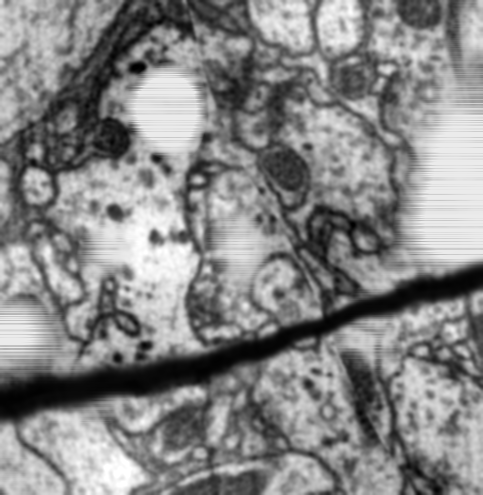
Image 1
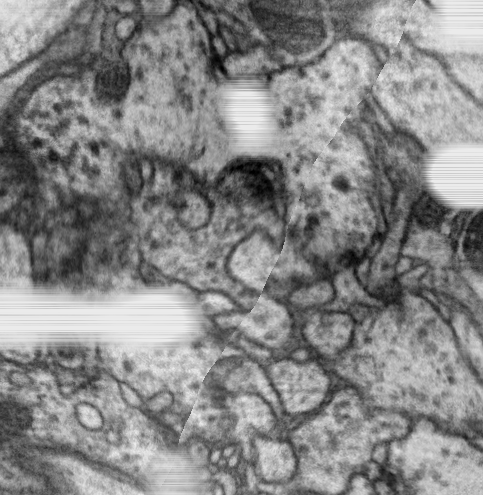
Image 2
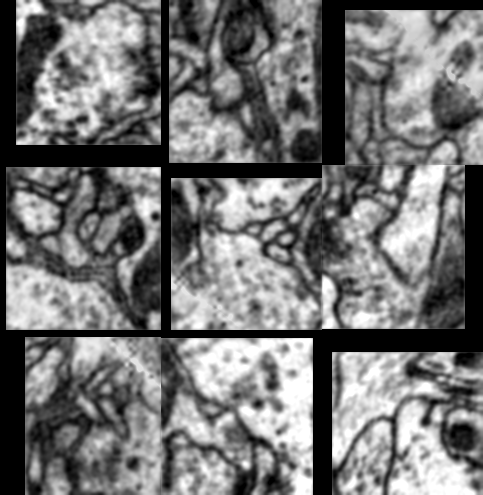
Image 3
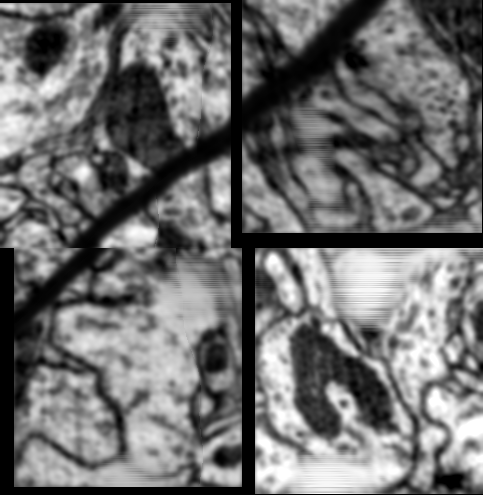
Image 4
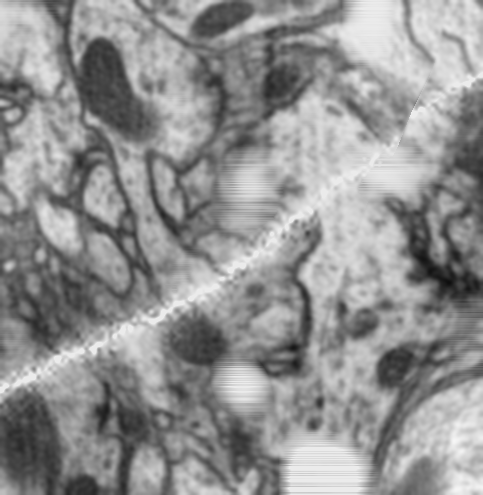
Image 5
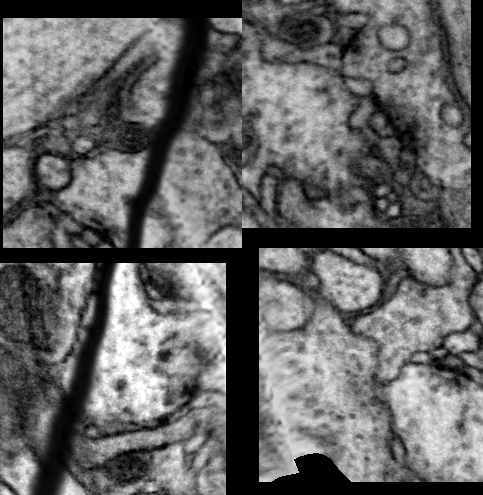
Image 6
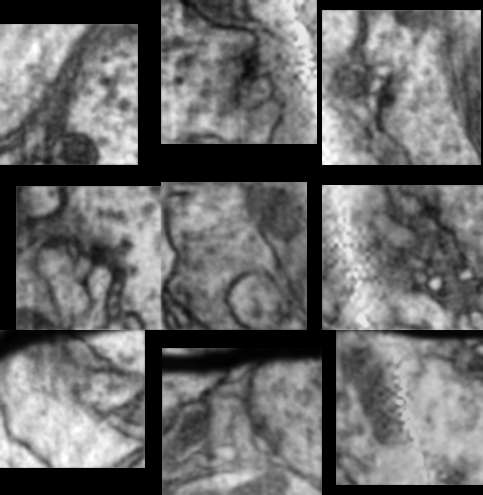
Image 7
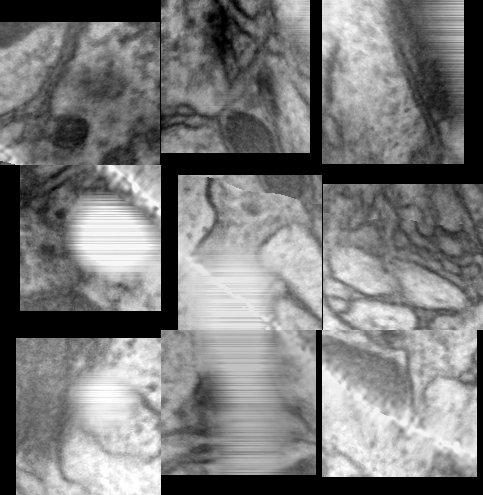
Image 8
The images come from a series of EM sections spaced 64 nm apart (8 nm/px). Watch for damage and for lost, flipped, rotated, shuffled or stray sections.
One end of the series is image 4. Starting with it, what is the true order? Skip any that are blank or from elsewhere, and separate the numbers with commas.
4, 3, 8, 5, 7, 1, 6, 2

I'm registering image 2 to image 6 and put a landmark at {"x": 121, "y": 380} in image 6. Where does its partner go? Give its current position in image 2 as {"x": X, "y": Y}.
{"x": 338, "y": 184}

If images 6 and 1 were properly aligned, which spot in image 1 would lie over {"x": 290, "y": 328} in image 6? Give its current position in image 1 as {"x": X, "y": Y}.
{"x": 305, "y": 348}

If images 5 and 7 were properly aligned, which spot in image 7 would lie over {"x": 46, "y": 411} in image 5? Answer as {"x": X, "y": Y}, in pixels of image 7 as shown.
{"x": 449, "y": 92}

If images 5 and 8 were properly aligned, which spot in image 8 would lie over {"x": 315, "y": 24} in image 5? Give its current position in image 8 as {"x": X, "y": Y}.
{"x": 181, "y": 456}

